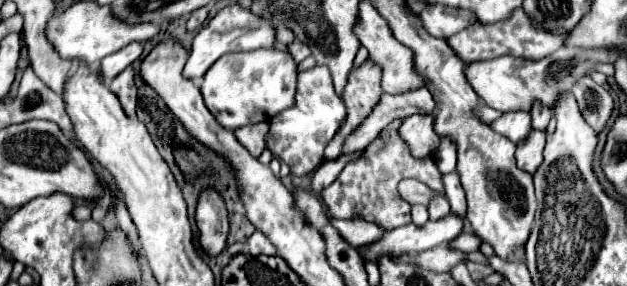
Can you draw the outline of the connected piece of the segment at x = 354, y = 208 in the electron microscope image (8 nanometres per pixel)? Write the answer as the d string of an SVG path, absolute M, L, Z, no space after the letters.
M400 119L396 123L388 125L388 131L382 131L364 151L358 159L346 163L346 167L340 171L336 181L322 191L322 201L328 209L330 217L336 219L352 219L352 217L362 217L370 223L376 223L382 229L396 229L404 223L410 221L410 205L398 199L396 187L402 179L412 177L428 187L440 191L442 189L442 173L436 167L434 157L416 159L406 147L404 141L398 137L398 127Z

